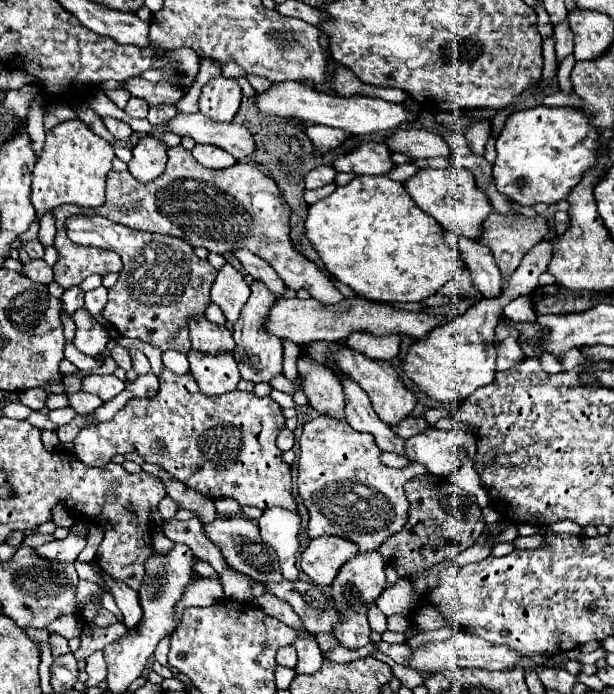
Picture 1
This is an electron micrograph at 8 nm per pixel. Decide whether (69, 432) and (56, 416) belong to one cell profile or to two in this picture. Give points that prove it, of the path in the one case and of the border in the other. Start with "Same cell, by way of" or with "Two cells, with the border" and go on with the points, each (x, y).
Two cells, with the border (58, 428), (62, 427), (63, 425), (68, 425), (69, 423), (71, 423), (71, 421), (73, 421), (73, 419), (76, 417), (76, 414)

